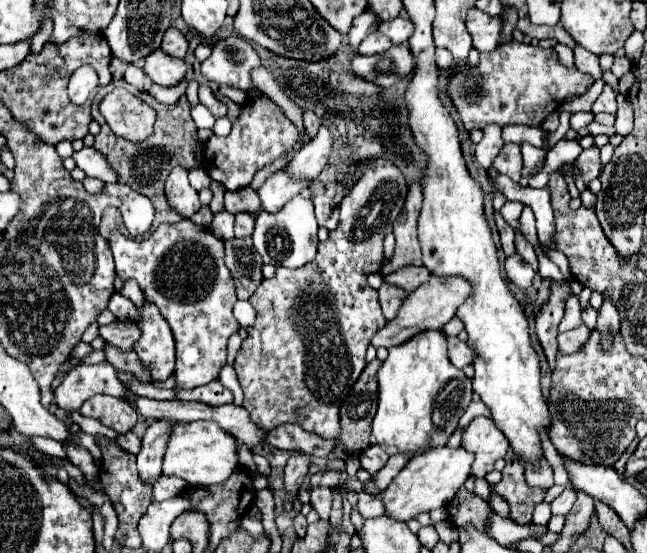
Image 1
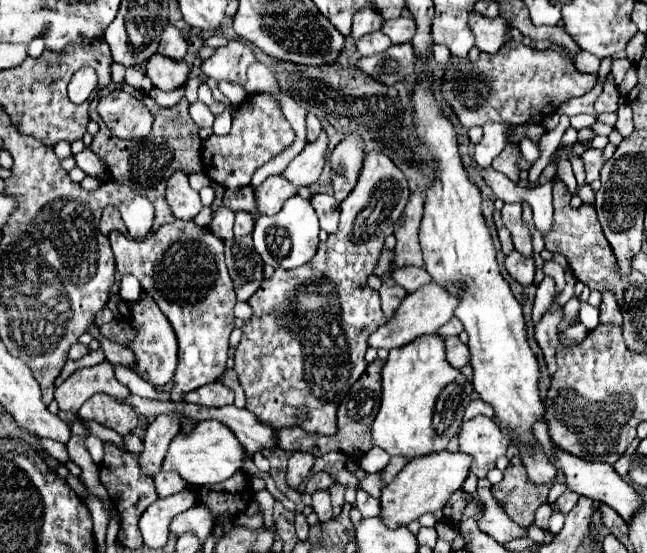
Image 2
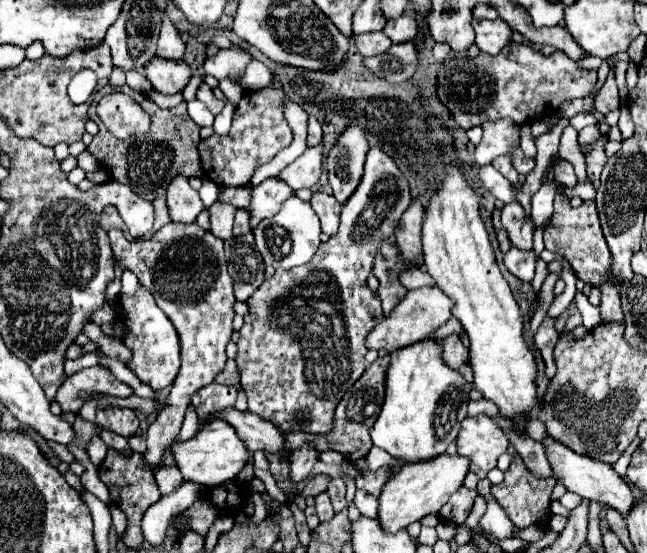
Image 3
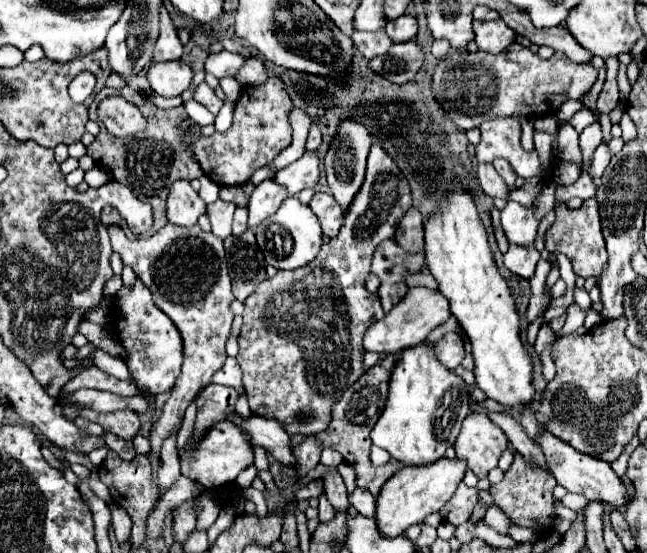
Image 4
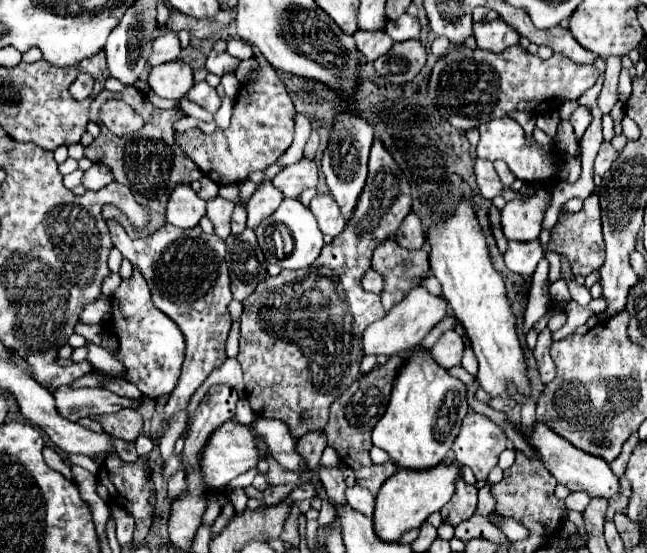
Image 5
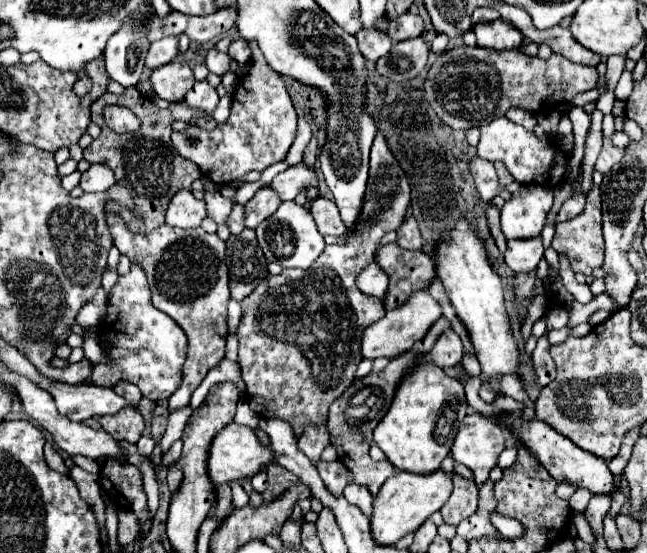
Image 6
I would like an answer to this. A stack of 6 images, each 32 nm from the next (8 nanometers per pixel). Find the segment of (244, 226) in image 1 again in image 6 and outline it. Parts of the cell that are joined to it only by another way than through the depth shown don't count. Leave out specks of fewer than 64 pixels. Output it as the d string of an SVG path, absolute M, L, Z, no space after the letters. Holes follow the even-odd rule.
M236 204L230 218L228 218L228 228L232 234L240 234L244 230L244 206Z

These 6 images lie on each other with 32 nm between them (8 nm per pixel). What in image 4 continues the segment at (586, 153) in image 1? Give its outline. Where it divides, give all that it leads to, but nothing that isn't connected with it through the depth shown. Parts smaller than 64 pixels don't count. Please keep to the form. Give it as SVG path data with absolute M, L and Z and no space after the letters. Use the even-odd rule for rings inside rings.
M598 148L598 150L594 152L594 156L592 156L592 164L590 164L590 168L588 168L590 178L600 178L602 172L604 172L604 168L608 166L608 160L610 160L610 152L608 152L608 148Z

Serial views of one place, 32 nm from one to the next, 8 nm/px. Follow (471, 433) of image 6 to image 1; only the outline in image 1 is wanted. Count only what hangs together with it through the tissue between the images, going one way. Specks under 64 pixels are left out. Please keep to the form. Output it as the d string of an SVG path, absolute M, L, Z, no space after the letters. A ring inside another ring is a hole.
M478 416L464 428L462 446L474 452L476 460L472 464L472 474L484 478L490 470L494 470L494 462L504 458L510 444L504 440L504 434L492 424L492 418Z

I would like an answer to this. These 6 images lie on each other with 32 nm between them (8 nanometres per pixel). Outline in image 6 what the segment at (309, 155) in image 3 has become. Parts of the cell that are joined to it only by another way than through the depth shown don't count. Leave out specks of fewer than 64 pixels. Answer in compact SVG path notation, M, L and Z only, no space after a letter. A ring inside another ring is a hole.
M296 164L290 166L288 170L280 172L270 186L280 194L282 200L294 200L304 188L310 186L318 186L318 178L316 178L316 170L308 164Z

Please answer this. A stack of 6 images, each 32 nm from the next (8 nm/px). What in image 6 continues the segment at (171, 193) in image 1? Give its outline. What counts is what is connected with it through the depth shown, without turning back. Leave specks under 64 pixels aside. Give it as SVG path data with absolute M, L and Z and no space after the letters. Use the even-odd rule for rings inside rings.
M178 190L166 212L166 224L178 226L178 228L198 228L200 222L206 218L206 204L204 200L198 200L192 190Z

